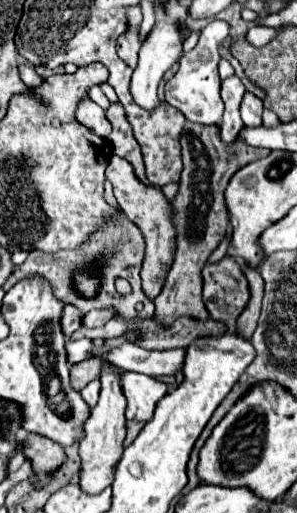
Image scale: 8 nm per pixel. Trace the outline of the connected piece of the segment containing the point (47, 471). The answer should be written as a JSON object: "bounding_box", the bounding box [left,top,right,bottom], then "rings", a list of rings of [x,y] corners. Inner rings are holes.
{"bounding_box":[20,434,66,488],"rings":[[[28,434],[24,444],[20,446],[20,452],[30,460],[32,472],[34,472],[34,486],[42,488],[50,482],[50,476],[66,462],[64,448],[42,436],[42,434]]]}

